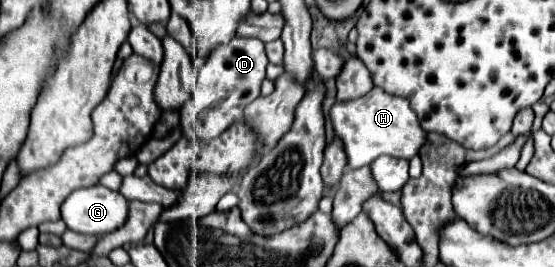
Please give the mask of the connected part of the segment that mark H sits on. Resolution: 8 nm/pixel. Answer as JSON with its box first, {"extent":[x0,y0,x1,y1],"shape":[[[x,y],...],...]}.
{"extent":[329,87,425,169],"shape":[[[373,87],[367,95],[351,101],[335,101],[329,109],[335,137],[343,141],[347,153],[347,167],[359,169],[373,163],[381,155],[391,155],[399,159],[411,159],[419,147],[425,143],[425,131],[419,127],[419,119],[411,111],[407,99],[385,93]]]}

